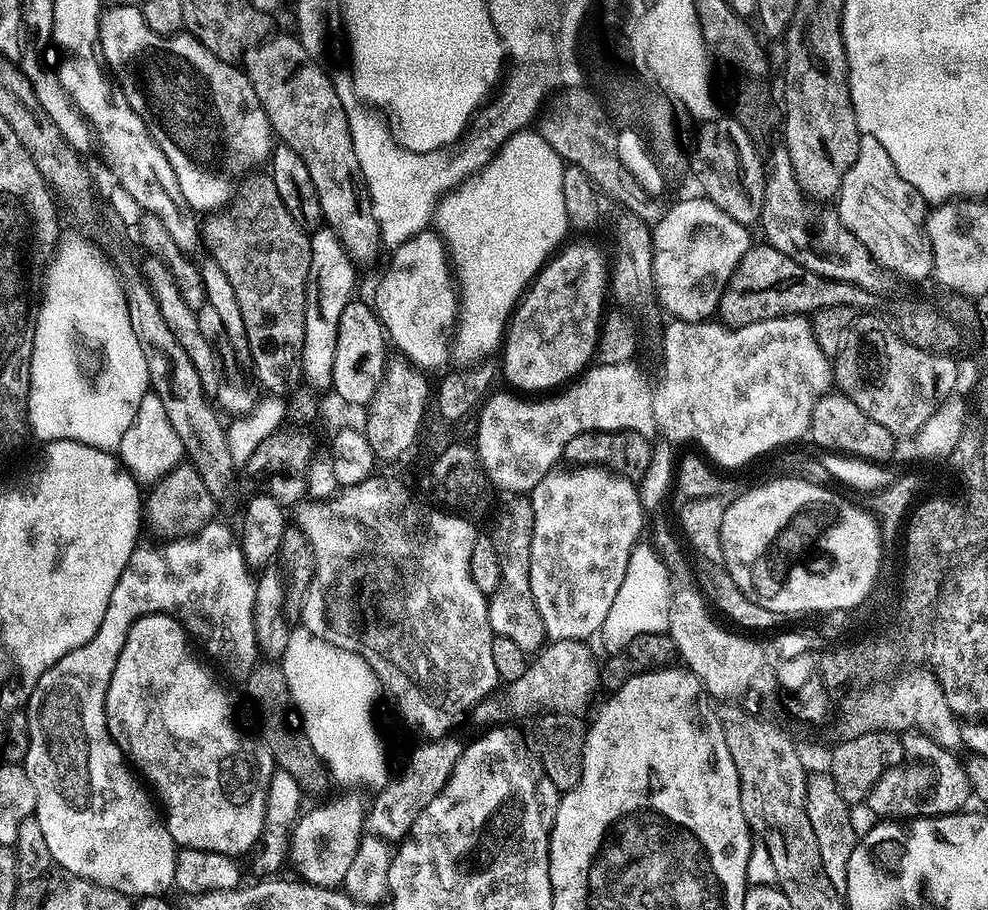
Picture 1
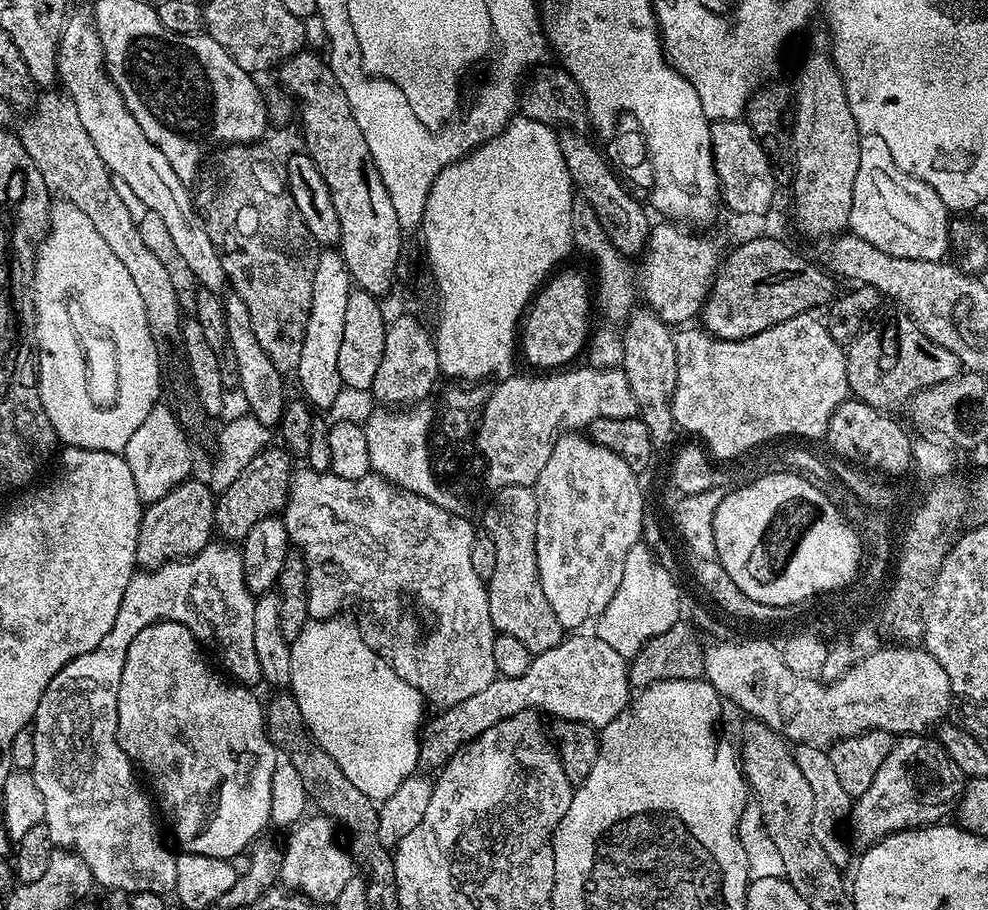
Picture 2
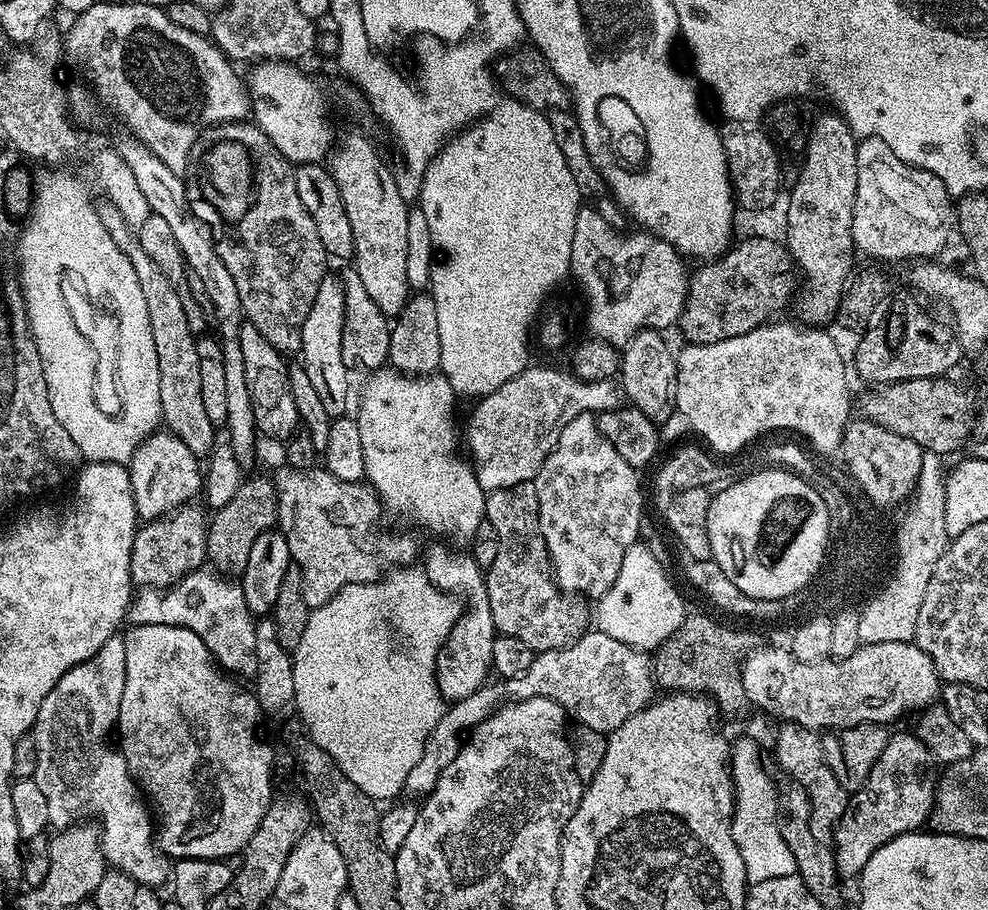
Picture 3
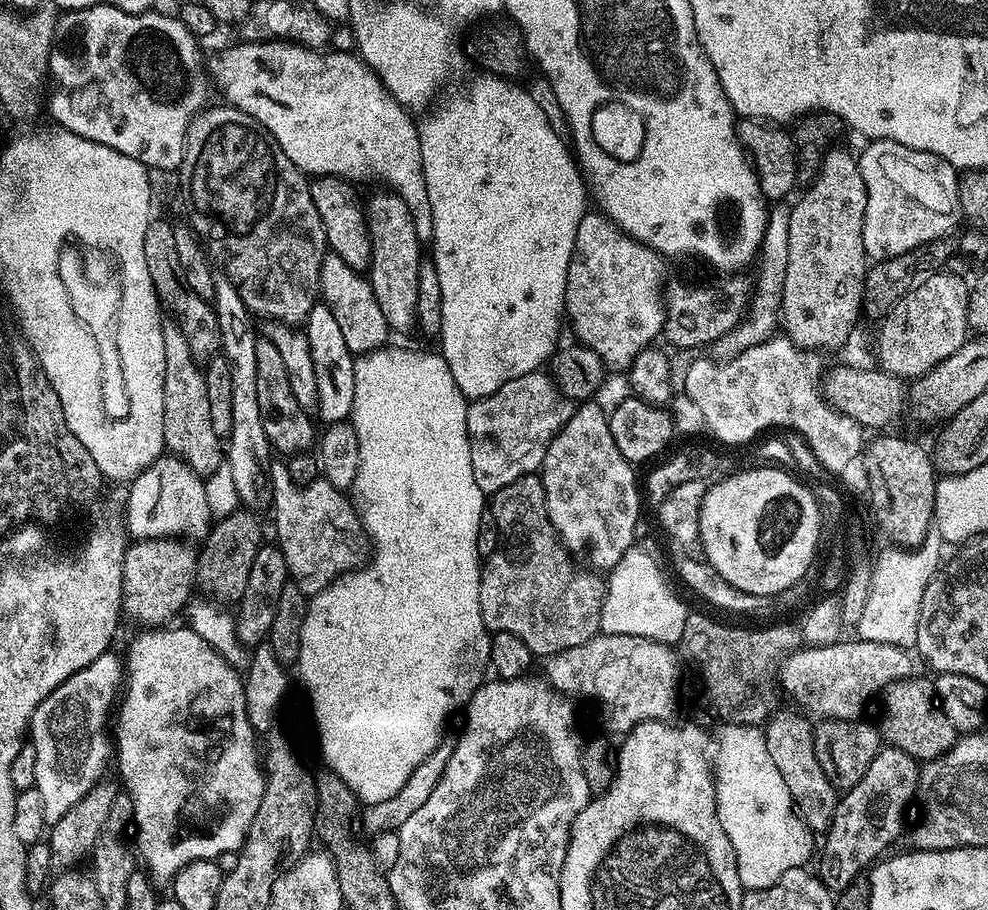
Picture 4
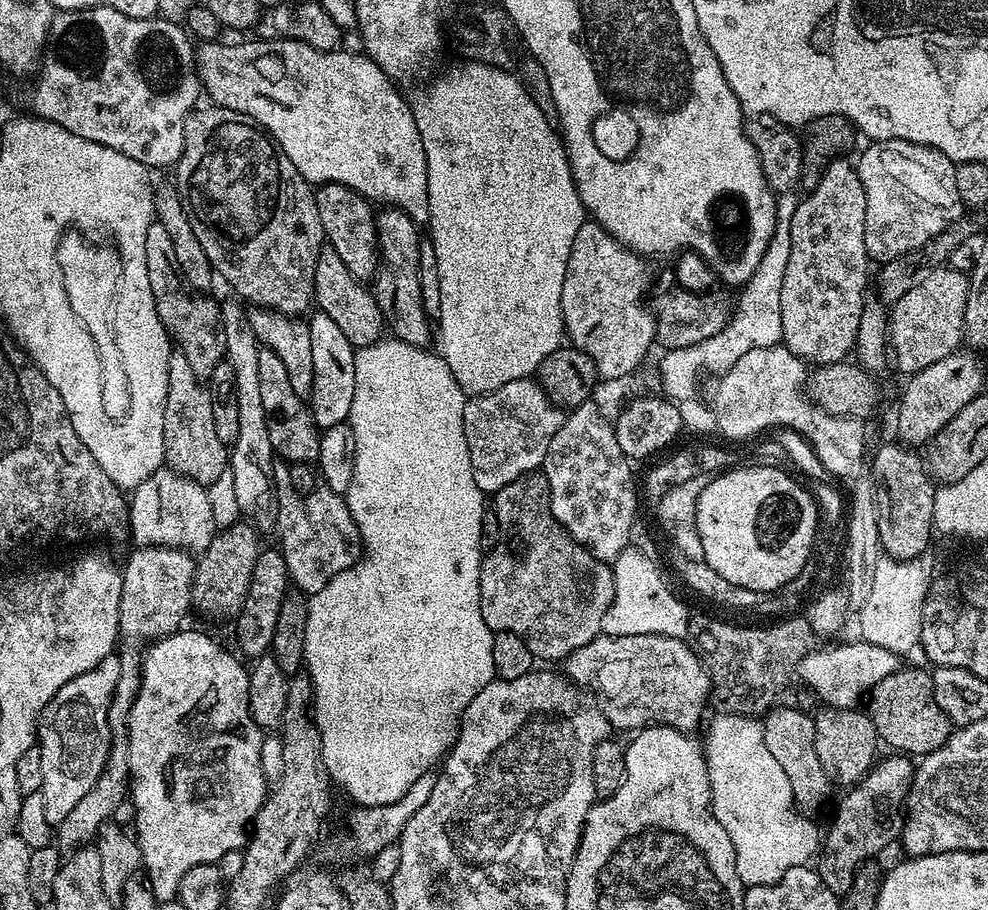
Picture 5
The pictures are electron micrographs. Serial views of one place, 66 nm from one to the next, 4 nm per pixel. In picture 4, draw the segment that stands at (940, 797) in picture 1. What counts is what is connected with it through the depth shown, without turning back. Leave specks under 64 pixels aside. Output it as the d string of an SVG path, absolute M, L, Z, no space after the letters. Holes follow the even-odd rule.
M884 746L874 762L870 762L870 770L866 770L862 782L840 796L832 824L823 837L824 853L820 856L818 869L820 881L829 892L838 894L861 879L863 872L860 871L871 869L903 834L904 815L911 804L913 807L918 796L921 769L921 765L906 750Z

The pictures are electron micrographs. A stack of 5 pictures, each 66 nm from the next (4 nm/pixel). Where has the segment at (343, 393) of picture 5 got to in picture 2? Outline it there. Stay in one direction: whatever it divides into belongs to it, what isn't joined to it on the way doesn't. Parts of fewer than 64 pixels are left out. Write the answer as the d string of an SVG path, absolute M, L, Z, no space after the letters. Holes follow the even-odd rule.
M321 251L318 266L314 268L314 294L310 298L310 318L306 322L306 334L302 342L302 358L298 358L298 366L294 373L295 379L300 379L300 388L304 391L303 399L316 410L334 407L336 399L339 398L340 392L342 393L338 374L338 350L342 346L342 325L346 318L346 302L350 298L353 287L352 276L339 251Z

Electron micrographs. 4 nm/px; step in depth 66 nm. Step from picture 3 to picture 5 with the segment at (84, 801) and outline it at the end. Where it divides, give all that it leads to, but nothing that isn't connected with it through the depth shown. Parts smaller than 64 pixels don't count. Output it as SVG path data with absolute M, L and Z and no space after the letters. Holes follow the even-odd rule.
M113 654L90 670L77 672L40 713L38 747L42 754L42 786L39 792L44 795L46 822L50 825L60 825L62 818L78 806L78 801L102 774L110 743L108 707L116 692L119 669L119 655Z

